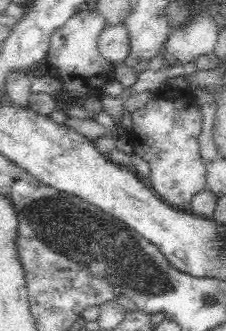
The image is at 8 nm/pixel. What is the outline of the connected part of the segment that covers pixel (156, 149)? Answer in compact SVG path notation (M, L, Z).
M185 94L175 100L147 100L143 109L132 113L131 129L138 136L139 145L135 151L139 158L149 163L151 171L148 185L168 205L188 210L189 202L198 192L205 190L206 167L200 155L202 115L190 96Z

